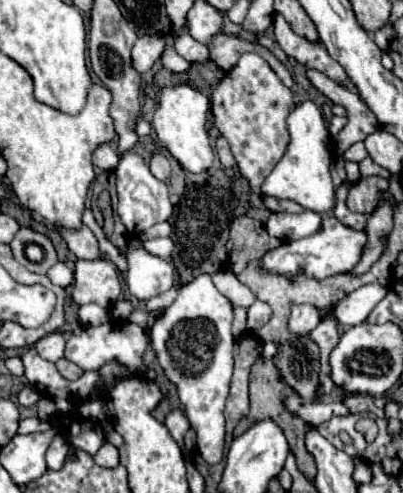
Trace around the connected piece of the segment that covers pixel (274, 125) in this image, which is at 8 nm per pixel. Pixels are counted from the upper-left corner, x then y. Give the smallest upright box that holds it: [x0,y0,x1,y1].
[211,53,295,193]

